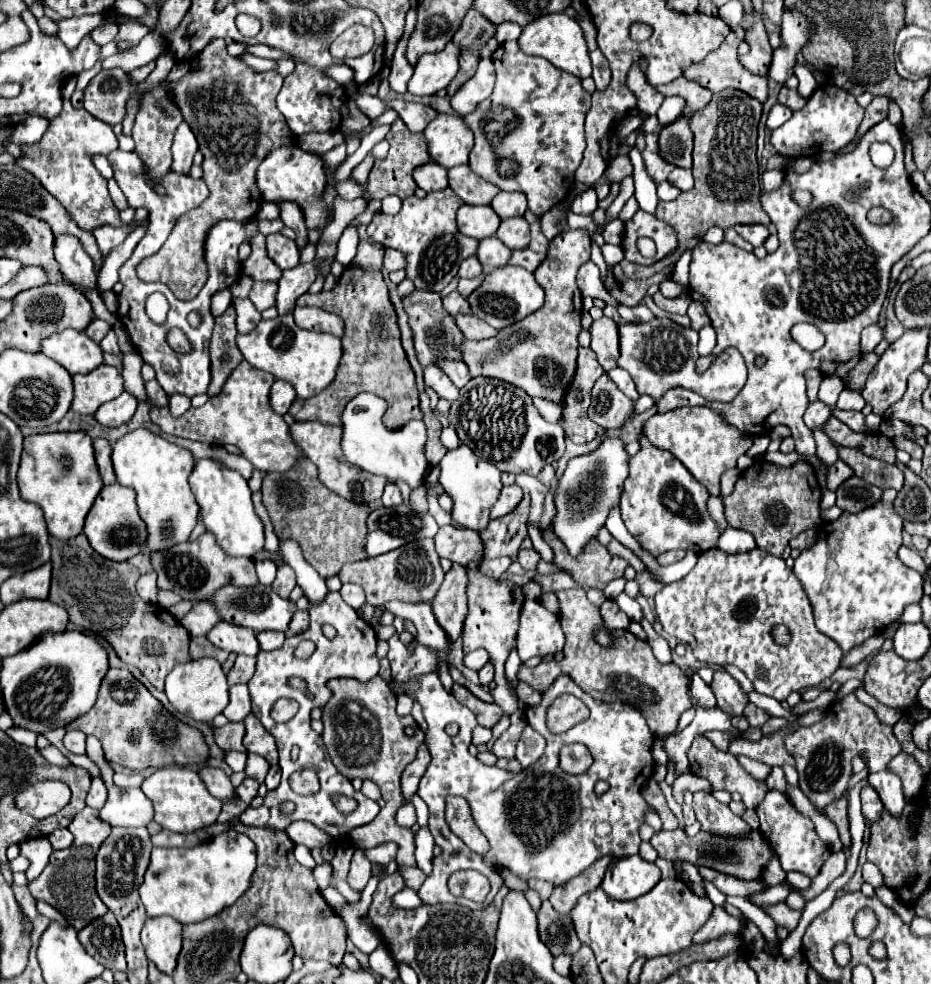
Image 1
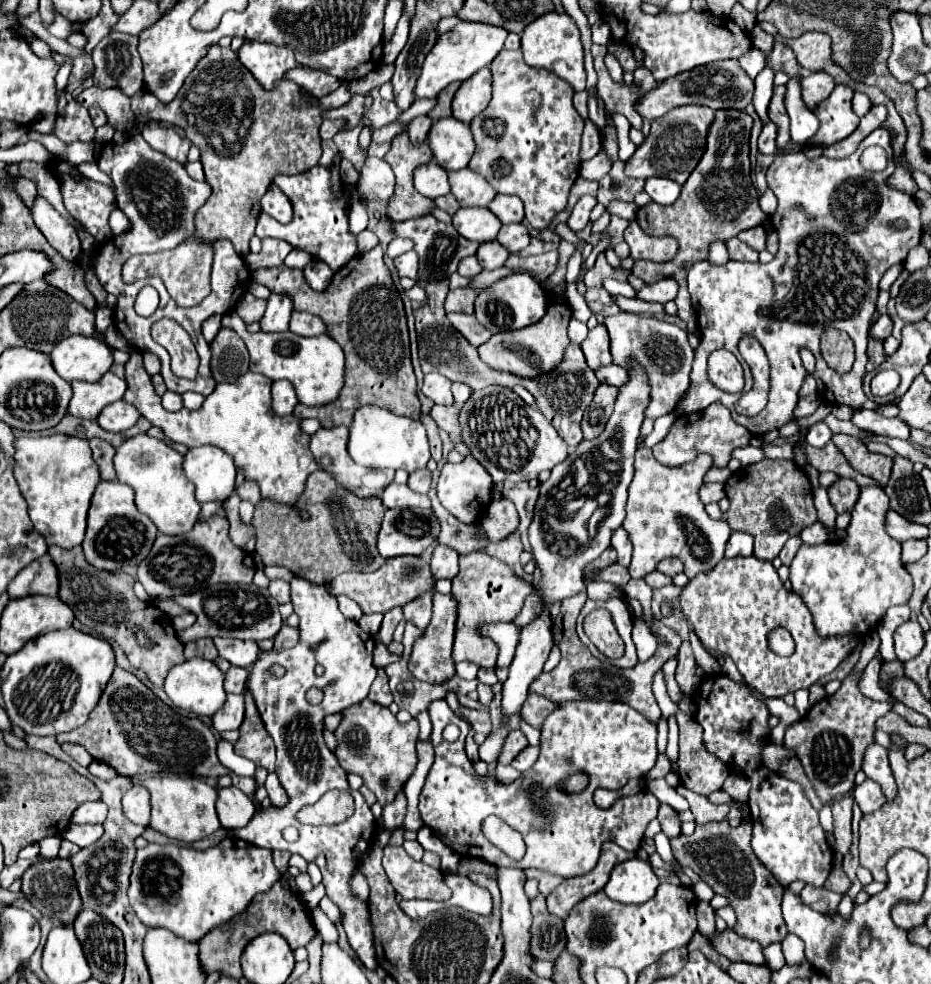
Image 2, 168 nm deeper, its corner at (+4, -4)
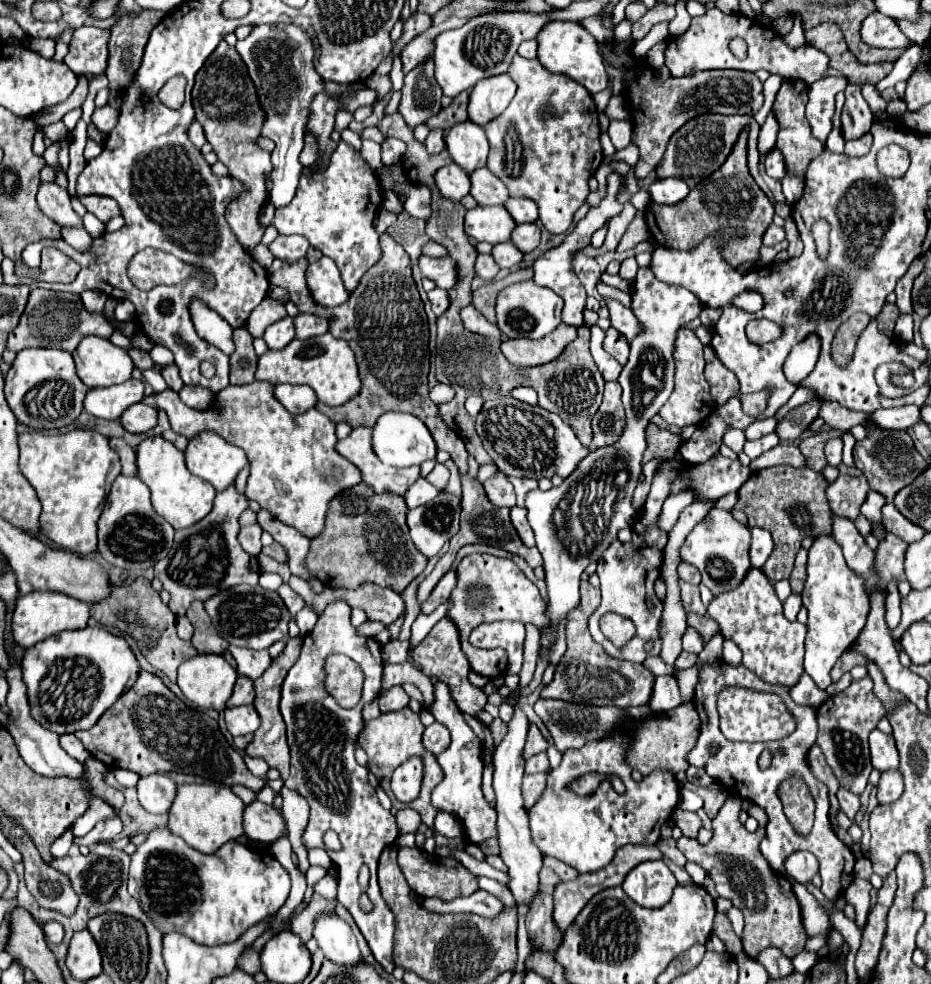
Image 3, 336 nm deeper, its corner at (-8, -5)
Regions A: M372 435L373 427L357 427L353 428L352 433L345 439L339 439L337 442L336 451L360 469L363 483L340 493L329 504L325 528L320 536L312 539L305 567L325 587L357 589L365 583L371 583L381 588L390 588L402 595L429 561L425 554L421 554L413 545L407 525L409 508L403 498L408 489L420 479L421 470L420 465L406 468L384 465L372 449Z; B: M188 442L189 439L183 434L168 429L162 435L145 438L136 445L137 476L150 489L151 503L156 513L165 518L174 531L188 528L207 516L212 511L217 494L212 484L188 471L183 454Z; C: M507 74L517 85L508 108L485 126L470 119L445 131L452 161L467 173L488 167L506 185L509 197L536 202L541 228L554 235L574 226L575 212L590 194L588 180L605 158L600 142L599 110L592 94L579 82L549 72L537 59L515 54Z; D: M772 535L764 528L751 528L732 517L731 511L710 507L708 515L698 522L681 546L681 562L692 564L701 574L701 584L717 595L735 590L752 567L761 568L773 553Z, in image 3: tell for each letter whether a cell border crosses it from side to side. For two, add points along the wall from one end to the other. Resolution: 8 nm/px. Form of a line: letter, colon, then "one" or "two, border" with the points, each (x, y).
A: two, border (363, 483), (368, 483), (378, 493), (392, 491), (402, 497)
B: two, border (160, 435), (171, 442), (182, 451)
C: two, border (483, 126), (489, 146), (486, 159), (487, 166)
D: two, border (750, 529), (748, 554), (753, 566)

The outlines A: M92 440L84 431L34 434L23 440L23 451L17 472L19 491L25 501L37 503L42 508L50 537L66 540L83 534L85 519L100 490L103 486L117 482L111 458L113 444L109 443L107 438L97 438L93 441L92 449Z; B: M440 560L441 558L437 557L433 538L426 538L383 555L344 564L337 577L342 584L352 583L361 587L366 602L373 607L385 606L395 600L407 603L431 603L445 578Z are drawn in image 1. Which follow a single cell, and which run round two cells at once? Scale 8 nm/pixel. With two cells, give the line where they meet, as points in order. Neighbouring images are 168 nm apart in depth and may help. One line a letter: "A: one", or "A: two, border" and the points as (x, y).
A: two, border (94, 449), (94, 458), (103, 485)
B: one

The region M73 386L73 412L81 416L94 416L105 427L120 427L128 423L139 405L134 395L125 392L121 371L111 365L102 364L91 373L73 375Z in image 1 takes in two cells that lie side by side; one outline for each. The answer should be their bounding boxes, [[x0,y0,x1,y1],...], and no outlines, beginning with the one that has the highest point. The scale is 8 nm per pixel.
[[71,364,125,416],[93,392,139,427]]

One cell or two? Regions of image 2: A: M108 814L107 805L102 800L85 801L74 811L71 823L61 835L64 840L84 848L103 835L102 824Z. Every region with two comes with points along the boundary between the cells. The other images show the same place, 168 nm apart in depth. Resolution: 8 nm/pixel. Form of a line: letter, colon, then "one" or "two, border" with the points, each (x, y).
A: two, border (71, 823), (99, 823), (101, 825)

